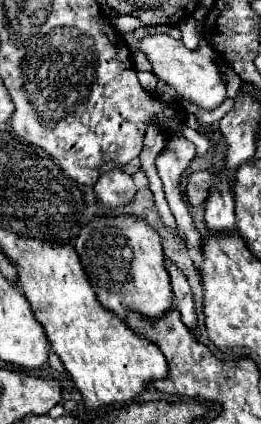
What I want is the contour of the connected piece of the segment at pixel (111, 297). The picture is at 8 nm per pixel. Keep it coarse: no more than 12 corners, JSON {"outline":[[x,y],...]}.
{"outline":[[96,217],[76,251],[98,301],[160,319],[172,307],[160,235]]}

